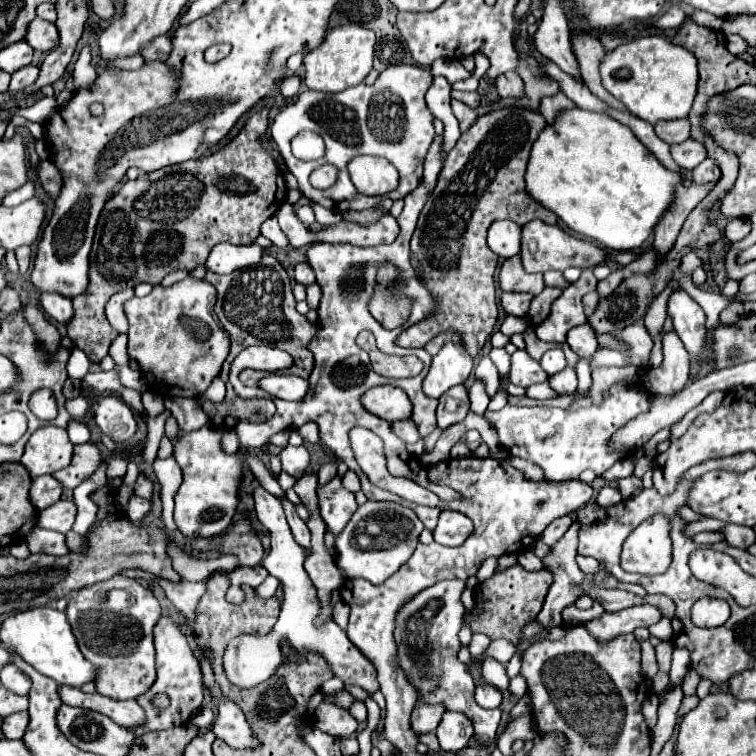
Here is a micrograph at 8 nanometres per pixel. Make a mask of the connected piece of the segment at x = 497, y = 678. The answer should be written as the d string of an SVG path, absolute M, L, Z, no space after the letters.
M486 659L486 663L481 664L481 672L483 679L496 686L500 690L506 690L509 686L510 678L507 676L504 665L499 663L491 663L492 659Z

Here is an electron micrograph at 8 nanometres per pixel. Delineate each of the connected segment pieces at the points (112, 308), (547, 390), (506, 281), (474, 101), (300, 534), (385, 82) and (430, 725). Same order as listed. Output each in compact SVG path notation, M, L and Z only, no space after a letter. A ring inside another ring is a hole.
M129 288L129 290L117 292L117 294L107 302L107 308L105 308L107 320L109 320L111 326L113 326L115 330L119 330L119 332L127 332L127 316L125 316L125 312L123 312L123 304L125 304L125 300L129 300L129 298L133 298L133 296L135 296L135 292Z
M543 382L543 384L529 386L529 388L527 388L527 396L529 396L529 398L545 400L545 398L557 398L559 394L557 394L557 392L553 392L553 388L549 386L549 382Z
M511 256L503 262L499 286L503 292L529 292L529 294L539 294L545 288L543 276L525 272L519 256Z
M453 90L451 96L453 96L455 100L465 102L465 104L471 106L471 108L477 108L477 106L479 106L479 94L477 94L477 92L457 92L457 90Z
M281 498L281 504L283 504L283 510L287 514L287 522L291 526L291 532L295 536L295 540L303 546L303 548L309 548L309 540L311 540L311 534L309 534L309 528L307 524L297 516L297 510L293 506L293 502L289 502L287 498Z
M397 63L386 67L377 82L373 86L359 84L355 88L347 88L345 92L339 94L325 94L325 92L313 92L305 90L297 96L293 104L287 104L275 122L271 124L271 138L275 146L279 148L285 164L289 166L291 174L299 182L299 190L303 196L315 200L321 206L331 206L335 212L349 212L349 210L369 210L375 208L381 200L391 198L405 198L409 192L413 192L421 184L423 176L423 162L425 154L435 138L433 130L433 120L435 116L427 108L425 102L425 92L429 90L433 82L433 76L429 68L423 66L409 66L409 64ZM303 130L313 130L319 132L327 144L325 158L317 162L303 162L297 160L291 154L291 140L297 132ZM361 154L371 154L371 156L385 156L399 172L401 184L385 194L385 196L363 196L357 192L353 186L349 172L345 170L349 158L361 156ZM323 164L333 164L337 168L337 182L327 188L327 190L317 190L309 184L309 174L323 166Z
M417 706L413 710L413 718L411 718L411 728L415 734L427 734L433 732L437 728L437 724L441 722L445 708L443 706Z

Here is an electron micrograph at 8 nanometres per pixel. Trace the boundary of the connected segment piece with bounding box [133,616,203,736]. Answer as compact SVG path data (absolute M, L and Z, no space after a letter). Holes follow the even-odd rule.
M161 616L153 628L153 636L155 636L155 650L157 650L157 682L141 698L137 698L137 702L147 714L147 724L143 728L133 730L133 734L139 734L139 736L145 732L153 732L153 730L169 730L169 728L189 722L203 702L201 666L199 666L199 660L193 656L187 636L179 628L179 624L169 616ZM157 694L169 696L169 706L165 710L157 710L153 706L153 698Z

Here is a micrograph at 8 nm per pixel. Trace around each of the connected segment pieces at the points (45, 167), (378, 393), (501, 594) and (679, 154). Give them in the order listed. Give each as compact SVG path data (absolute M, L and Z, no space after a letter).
M41 160L41 166L39 166L39 182L43 184L43 188L49 194L49 198L57 198L59 192L61 192L61 186L63 186L63 176L61 176L59 168L53 162Z
M375 386L365 394L363 406L387 422L409 420L413 414L411 400L397 386Z
M515 564L499 574L495 572L491 578L483 580L475 588L475 608L471 612L465 612L463 620L467 626L471 626L473 632L481 632L489 636L491 640L505 638L513 642L515 646L521 642L523 626L537 618L537 612L543 606L545 594L553 582L553 574L549 570L539 572L527 572L523 566Z
M687 138L685 142L671 146L671 158L685 170L693 170L697 164L701 164L707 158L707 150L701 142Z

